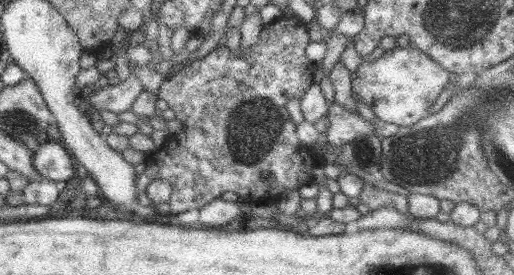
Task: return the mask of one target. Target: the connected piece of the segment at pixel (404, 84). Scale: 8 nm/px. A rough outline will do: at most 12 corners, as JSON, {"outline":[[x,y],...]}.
{"outline":[[411,44],[363,58],[352,88],[379,120],[424,119],[452,76]]}

